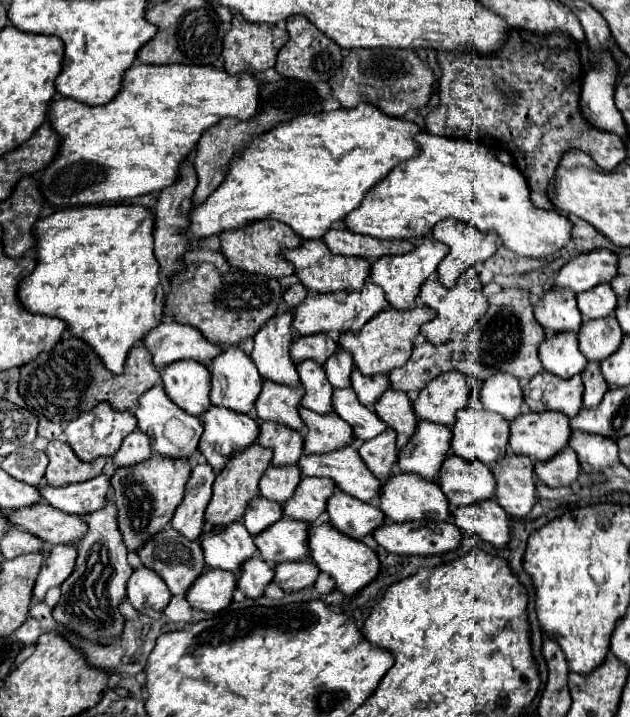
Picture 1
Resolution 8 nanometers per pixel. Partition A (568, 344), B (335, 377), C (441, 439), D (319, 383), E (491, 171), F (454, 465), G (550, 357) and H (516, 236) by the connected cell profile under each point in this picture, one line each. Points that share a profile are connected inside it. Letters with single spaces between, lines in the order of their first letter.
A G
B
C
D
E H
F

